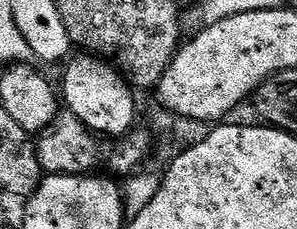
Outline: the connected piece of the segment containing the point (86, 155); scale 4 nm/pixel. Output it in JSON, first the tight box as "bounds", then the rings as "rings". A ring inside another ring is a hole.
{"bounds":[36,108,153,176],"rings":[[[68,108],[62,109],[57,119],[36,139],[37,155],[42,171],[51,174],[93,174],[96,166],[106,166],[113,176],[133,176],[142,169],[153,150],[153,138],[145,130],[134,129],[128,136],[110,140],[108,137],[94,134],[85,126],[83,120]],[[141,166],[141,167],[140,167]]]}

